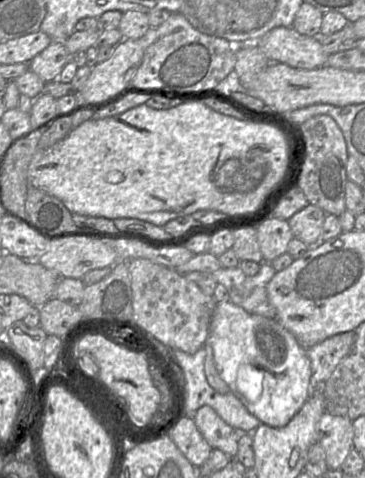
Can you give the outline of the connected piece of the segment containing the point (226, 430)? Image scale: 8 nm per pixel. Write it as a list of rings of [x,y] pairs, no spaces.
[[[210,406],[199,408],[193,420],[212,449],[219,449],[230,459],[235,459],[238,451],[238,431],[225,423]]]

